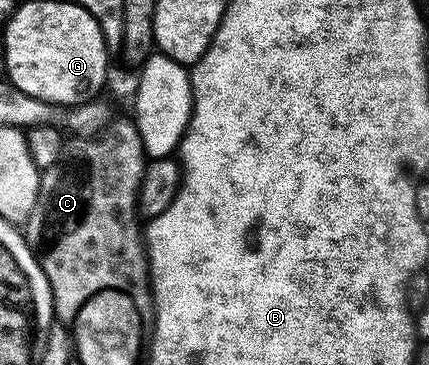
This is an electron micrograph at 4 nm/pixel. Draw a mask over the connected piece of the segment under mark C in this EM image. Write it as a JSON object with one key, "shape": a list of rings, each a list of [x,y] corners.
{"shape":[[[132,120],[115,125],[100,139],[81,139],[89,141],[81,141],[70,149],[68,146],[63,160],[42,176],[37,202],[29,220],[23,225],[23,236],[28,241],[31,252],[37,256],[37,262],[51,287],[53,312],[56,320],[61,323],[70,321],[81,301],[89,301],[89,297],[107,289],[111,291],[111,303],[117,301],[113,299],[113,293],[115,297],[119,293],[129,301],[129,305],[133,305],[133,309],[141,313],[155,313],[147,242],[143,236],[137,206],[147,154]]]}

